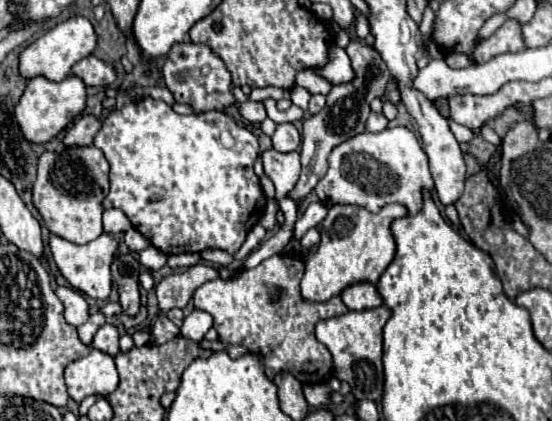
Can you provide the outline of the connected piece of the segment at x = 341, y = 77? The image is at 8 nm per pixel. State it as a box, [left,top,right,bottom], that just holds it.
[312,44,356,86]

